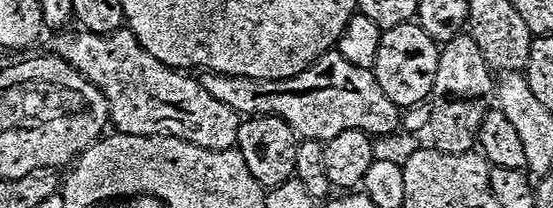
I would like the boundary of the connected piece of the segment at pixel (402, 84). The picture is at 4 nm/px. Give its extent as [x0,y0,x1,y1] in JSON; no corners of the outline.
[371,21,438,109]

